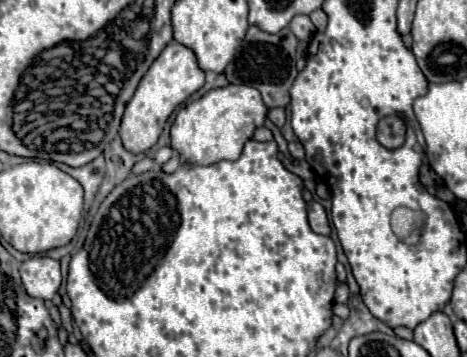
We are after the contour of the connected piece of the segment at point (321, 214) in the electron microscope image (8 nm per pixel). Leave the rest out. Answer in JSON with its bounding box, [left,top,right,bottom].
[308,202,330,234]

